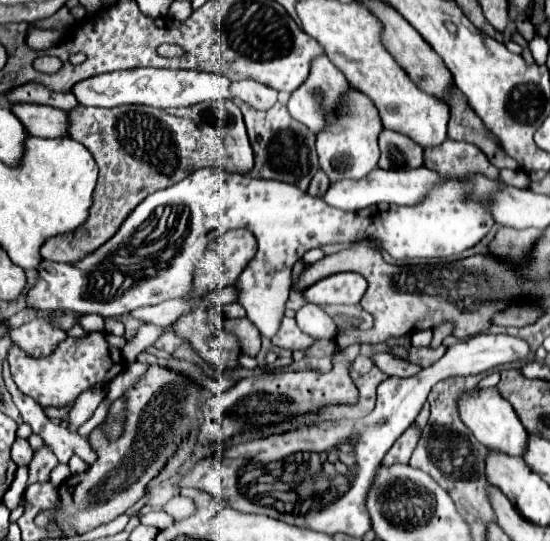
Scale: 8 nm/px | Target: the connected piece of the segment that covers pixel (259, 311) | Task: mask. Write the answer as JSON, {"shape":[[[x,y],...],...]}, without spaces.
{"shape":[[[201,168],[197,172],[193,172],[191,176],[187,176],[185,180],[181,180],[179,184],[173,184],[171,188],[163,188],[163,190],[157,190],[153,192],[151,196],[147,196],[137,208],[135,212],[131,212],[131,216],[127,218],[127,222],[131,222],[131,234],[127,232],[127,236],[123,234],[115,234],[107,244],[103,244],[95,254],[91,254],[87,260],[81,260],[77,264],[61,264],[61,262],[49,262],[49,260],[43,260],[41,262],[41,268],[39,268],[39,282],[29,290],[27,294],[27,302],[31,308],[35,310],[71,310],[71,312],[77,312],[77,314],[99,314],[103,318],[115,318],[115,316],[121,316],[121,314],[127,314],[131,312],[133,308],[137,306],[155,306],[155,304],[161,304],[165,300],[171,300],[171,298],[181,298],[181,296],[187,296],[189,292],[193,292],[193,274],[195,274],[195,262],[197,262],[197,254],[203,254],[205,252],[205,246],[219,238],[221,234],[225,234],[227,230],[233,230],[233,228],[247,228],[255,234],[257,238],[257,254],[253,256],[253,260],[247,264],[247,268],[239,274],[237,282],[235,282],[235,290],[237,290],[237,302],[247,310],[247,318],[259,328],[259,332],[267,338],[275,336],[275,332],[279,330],[279,324],[281,324],[281,318],[283,318],[283,310],[285,310],[285,302],[287,302],[287,294],[289,294],[289,286],[291,286],[291,268],[293,264],[311,248],[317,248],[317,246],[325,246],[325,244],[333,244],[333,242],[357,242],[357,240],[375,240],[381,244],[383,250],[387,250],[393,258],[397,260],[403,260],[403,258],[441,258],[441,256],[455,256],[455,254],[461,254],[463,250],[475,246],[493,226],[493,218],[483,212],[483,208],[475,202],[463,202],[463,184],[459,182],[447,182],[439,188],[433,188],[433,192],[427,196],[427,200],[423,200],[421,204],[417,206],[391,206],[391,210],[387,212],[379,212],[375,216],[369,216],[369,212],[365,210],[359,210],[359,212],[343,212],[339,208],[331,208],[329,204],[325,204],[321,198],[315,198],[315,196],[309,196],[307,192],[301,192],[299,188],[295,188],[293,184],[287,184],[287,182],[279,182],[279,180],[261,180],[261,178],[249,178],[249,176],[239,176],[239,174],[229,174],[221,168]]]}

